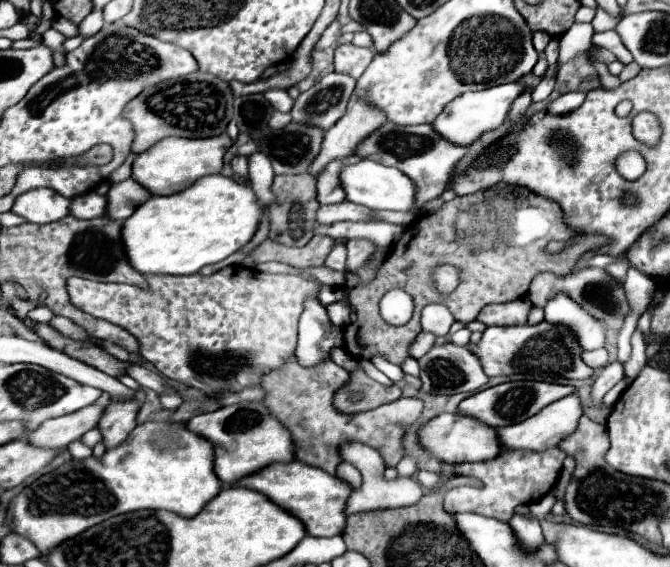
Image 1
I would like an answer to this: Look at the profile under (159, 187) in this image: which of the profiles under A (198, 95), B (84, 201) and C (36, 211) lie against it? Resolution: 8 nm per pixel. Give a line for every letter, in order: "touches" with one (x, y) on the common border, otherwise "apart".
A: touches (183, 137)
B: apart
C: apart

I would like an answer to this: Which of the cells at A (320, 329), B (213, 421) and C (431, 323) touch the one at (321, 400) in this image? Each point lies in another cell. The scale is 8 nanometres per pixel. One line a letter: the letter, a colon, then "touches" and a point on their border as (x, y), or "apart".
A: touches (310, 365)
B: touches (283, 425)
C: apart

